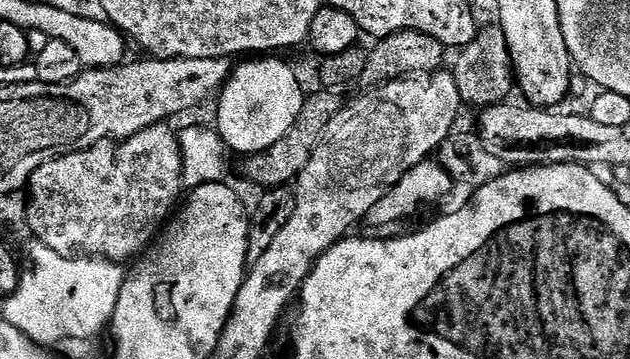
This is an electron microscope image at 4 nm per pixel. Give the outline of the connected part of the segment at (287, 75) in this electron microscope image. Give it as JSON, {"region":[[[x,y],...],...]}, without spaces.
{"region":[[[260,56],[255,60],[243,61],[246,63],[241,68],[239,66],[220,93],[218,99],[220,107],[216,110],[217,124],[215,125],[218,127],[220,137],[224,140],[224,145],[233,155],[251,156],[269,151],[291,132],[303,111],[306,95],[298,84],[293,67],[280,58],[283,57]]]}

